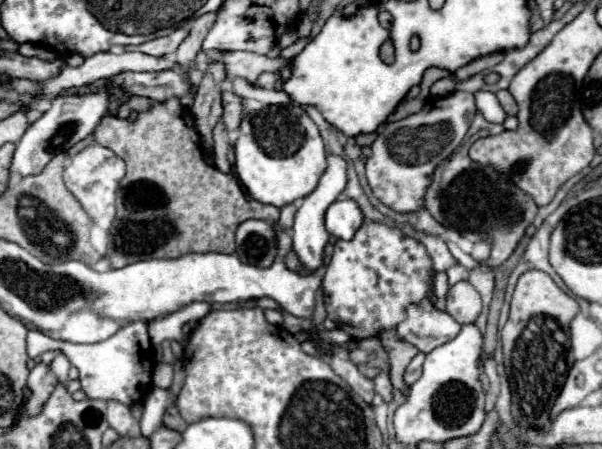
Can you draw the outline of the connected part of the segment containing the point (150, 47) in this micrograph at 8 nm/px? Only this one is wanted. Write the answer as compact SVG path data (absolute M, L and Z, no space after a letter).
M180 27L176 31L172 31L170 35L164 35L164 37L158 37L158 39L152 39L152 41L146 41L142 45L136 45L136 47L128 47L128 49L136 49L136 51L142 51L142 53L148 53L148 55L156 55L156 57L162 57L162 55L168 55L168 53L174 53L178 49L178 45L186 39L190 31L186 27Z

